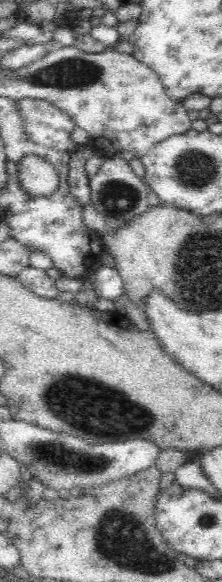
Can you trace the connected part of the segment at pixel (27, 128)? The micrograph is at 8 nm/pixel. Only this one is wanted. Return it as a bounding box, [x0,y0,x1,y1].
[18,100,76,152]

